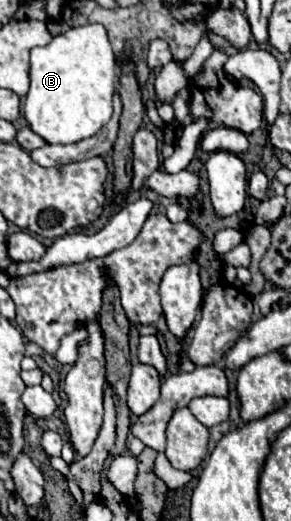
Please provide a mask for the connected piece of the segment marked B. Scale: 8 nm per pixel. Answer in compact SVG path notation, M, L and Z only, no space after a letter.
M87 24L55 36L47 46L31 50L31 86L23 114L29 128L47 144L73 144L97 134L111 118L117 60L101 24Z

